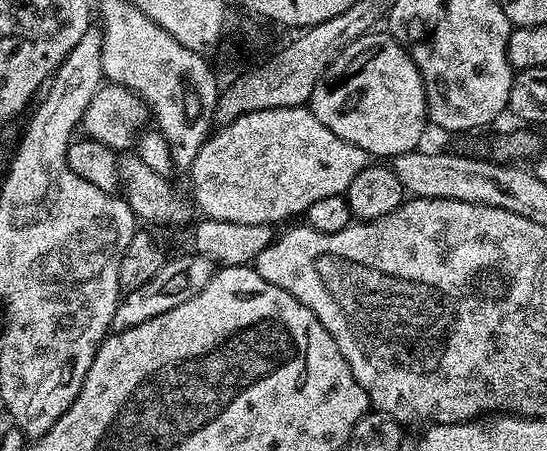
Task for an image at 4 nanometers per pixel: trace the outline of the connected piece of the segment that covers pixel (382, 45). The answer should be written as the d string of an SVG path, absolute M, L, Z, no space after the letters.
M373 30L359 36L322 74L310 101L312 113L338 138L358 146L372 158L395 158L421 147L424 127L429 127L428 103L424 93L424 83L418 66L412 60L412 53L403 44L384 30Z

